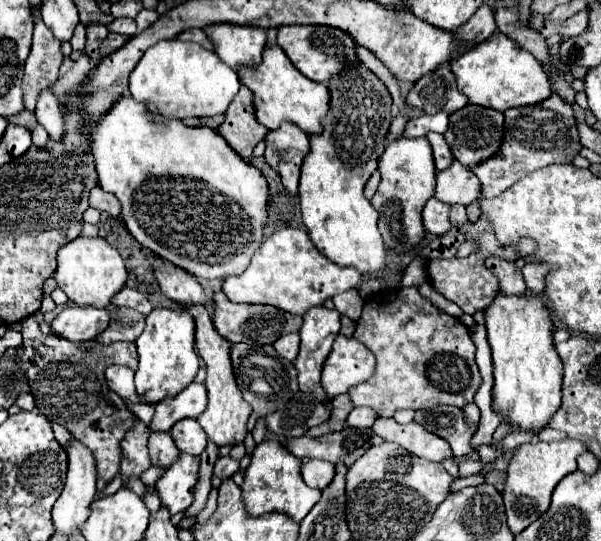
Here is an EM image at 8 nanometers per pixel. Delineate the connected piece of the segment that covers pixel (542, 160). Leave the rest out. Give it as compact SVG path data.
M552 94L548 100L544 100L540 104L506 110L504 112L504 140L502 140L500 150L492 158L488 158L488 160L484 160L484 162L480 162L480 164L470 168L478 176L478 180L480 180L482 194L480 194L480 198L476 202L466 206L468 220L476 222L476 218L480 214L480 200L486 200L486 198L492 198L492 196L500 196L502 192L506 192L512 184L516 184L520 178L528 176L530 172L546 168L550 164L568 164L568 162L572 162L578 156L578 146L580 146L580 142L578 142L578 130L576 130L572 106L566 104L558 94Z

